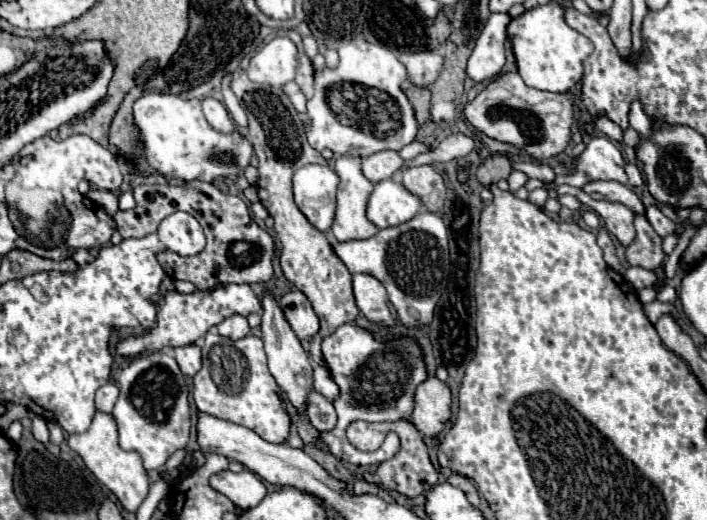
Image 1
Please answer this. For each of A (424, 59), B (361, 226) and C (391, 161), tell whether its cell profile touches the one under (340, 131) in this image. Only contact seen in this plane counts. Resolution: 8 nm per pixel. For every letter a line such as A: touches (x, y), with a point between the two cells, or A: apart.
A: touches (405, 69)
B: touches (349, 156)
C: touches (379, 151)

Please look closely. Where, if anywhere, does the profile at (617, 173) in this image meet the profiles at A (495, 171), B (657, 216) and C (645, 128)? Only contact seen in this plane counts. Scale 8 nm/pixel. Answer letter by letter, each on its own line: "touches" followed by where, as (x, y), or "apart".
A: apart
B: apart
C: apart

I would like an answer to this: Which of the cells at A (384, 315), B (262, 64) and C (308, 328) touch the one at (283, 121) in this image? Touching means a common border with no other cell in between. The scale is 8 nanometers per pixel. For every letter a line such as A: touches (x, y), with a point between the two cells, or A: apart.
A: touches (353, 296)
B: touches (259, 82)
C: touches (313, 310)

